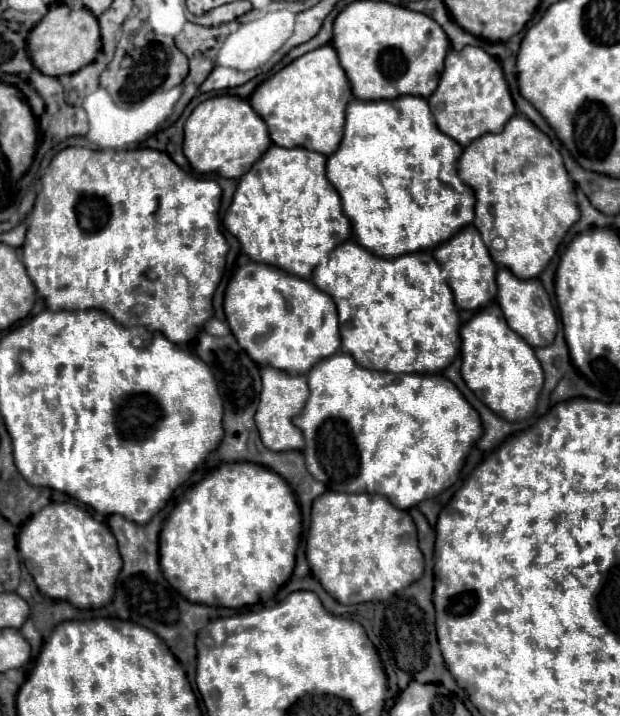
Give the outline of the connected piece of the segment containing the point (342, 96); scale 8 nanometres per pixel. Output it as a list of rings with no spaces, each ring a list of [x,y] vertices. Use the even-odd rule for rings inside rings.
[[[332,44],[320,46],[296,58],[292,64],[262,82],[248,98],[250,106],[266,122],[270,138],[276,146],[302,146],[326,156],[330,156],[340,146],[344,134],[344,110],[350,100],[350,82],[338,62],[338,54]]]

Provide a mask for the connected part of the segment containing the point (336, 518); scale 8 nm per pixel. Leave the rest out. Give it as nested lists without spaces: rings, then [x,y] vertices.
[[[324,492],[312,504],[312,524],[308,532],[306,556],[312,574],[320,580],[324,590],[340,604],[360,604],[368,600],[384,600],[394,592],[416,582],[424,572],[424,556],[418,548],[418,532],[412,516],[398,510],[380,494],[344,494]]]

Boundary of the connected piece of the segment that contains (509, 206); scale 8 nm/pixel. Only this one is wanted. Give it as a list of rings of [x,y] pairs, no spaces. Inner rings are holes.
[[[516,114],[508,120],[502,132],[484,134],[464,148],[464,154],[458,162],[458,174],[462,182],[472,186],[476,192],[474,226],[480,230],[494,262],[508,266],[508,270],[512,270],[512,274],[516,274],[518,278],[538,278],[556,254],[570,226],[580,218],[574,182],[570,180],[562,156],[552,146],[550,138],[542,130],[538,130],[526,116]]]

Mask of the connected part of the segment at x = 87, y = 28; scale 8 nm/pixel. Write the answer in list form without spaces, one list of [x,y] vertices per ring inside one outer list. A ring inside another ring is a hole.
[[[56,4],[48,14],[32,28],[28,36],[28,52],[34,66],[46,76],[74,74],[80,68],[94,62],[100,50],[98,20],[90,10],[72,10],[66,4]]]

